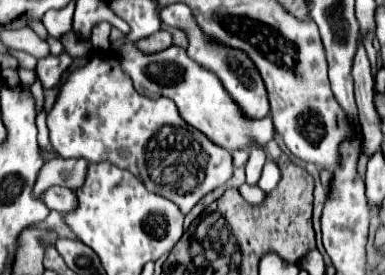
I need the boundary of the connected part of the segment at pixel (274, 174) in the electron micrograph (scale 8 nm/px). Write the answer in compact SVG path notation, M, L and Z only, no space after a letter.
M267 159L265 167L263 167L263 173L261 173L259 181L257 181L257 187L259 187L261 191L269 193L269 191L273 191L273 189L277 187L279 179L281 179L281 173L279 173L279 167L277 167L277 165L275 165L275 163L271 161L271 159Z

